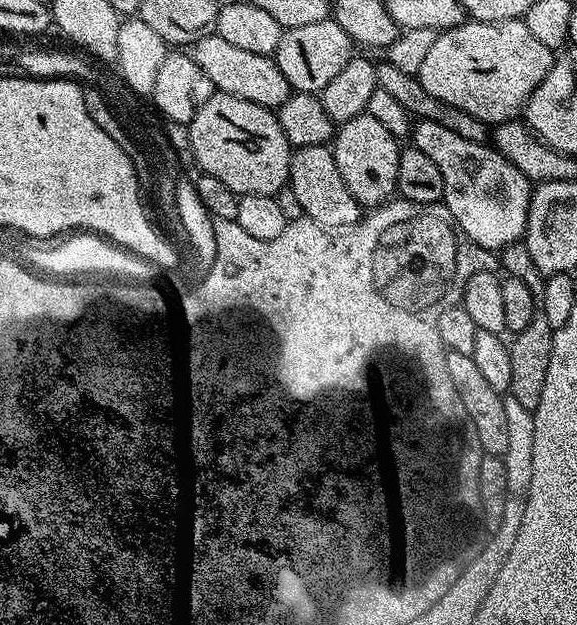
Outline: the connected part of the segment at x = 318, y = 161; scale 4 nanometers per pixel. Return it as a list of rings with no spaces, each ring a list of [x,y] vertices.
[[[316,144],[296,149],[289,157],[289,182],[295,198],[299,198],[302,213],[316,224],[330,230],[350,228],[363,215],[362,205],[347,190],[343,182],[343,174],[339,174],[339,166],[335,166],[332,147]]]

